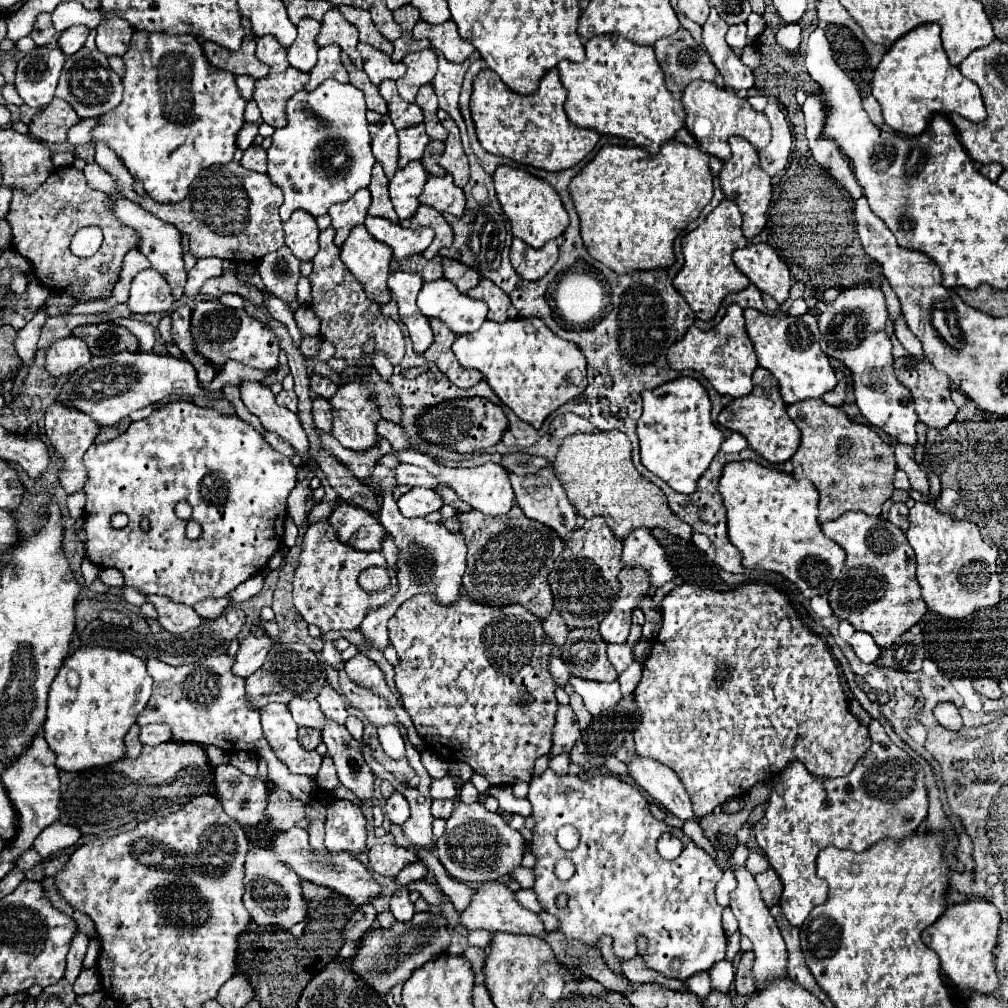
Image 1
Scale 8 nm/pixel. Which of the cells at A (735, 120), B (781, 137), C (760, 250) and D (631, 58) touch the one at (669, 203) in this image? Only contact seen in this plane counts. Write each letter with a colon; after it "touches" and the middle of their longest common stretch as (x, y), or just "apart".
A: touches (703, 150)
B: apart
C: apart
D: touches (650, 151)

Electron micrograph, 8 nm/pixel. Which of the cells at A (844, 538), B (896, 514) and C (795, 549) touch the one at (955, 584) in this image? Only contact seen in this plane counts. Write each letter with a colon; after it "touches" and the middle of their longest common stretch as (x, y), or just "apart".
A: touches (915, 570)
B: touches (908, 520)
C: apart

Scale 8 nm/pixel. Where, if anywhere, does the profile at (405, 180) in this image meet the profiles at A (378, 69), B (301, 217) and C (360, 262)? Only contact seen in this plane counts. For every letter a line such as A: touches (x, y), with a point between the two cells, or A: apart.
A: apart
B: apart
C: apart

